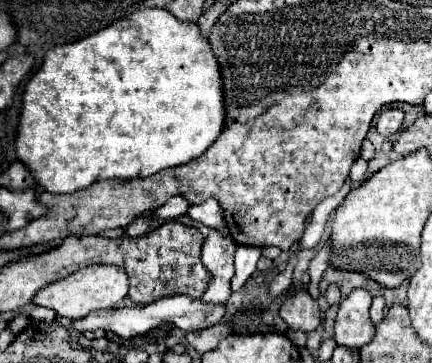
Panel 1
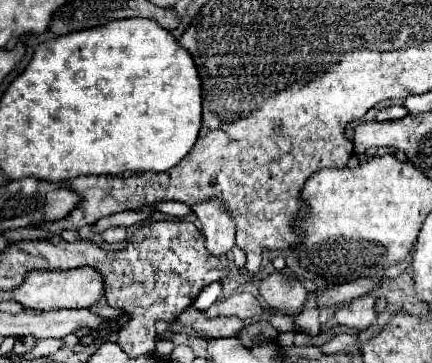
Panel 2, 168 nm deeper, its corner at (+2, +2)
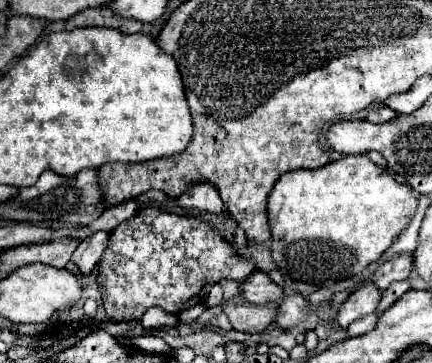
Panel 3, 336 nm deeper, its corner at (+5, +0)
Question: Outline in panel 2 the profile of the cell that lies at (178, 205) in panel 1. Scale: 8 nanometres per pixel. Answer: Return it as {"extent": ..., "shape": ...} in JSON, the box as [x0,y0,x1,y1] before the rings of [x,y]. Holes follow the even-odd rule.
{"extent":[93,207,153,233],"shape":[[[143,207],[143,209],[135,209],[135,211],[121,211],[121,213],[115,213],[115,215],[109,215],[109,217],[101,217],[95,225],[93,225],[93,233],[103,233],[105,229],[109,227],[129,227],[129,225],[137,225],[141,223],[143,219],[147,219],[149,215],[153,213],[151,207]]]}

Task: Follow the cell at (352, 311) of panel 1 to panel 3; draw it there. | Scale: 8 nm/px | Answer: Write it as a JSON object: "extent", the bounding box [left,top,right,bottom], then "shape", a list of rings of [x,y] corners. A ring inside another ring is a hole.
{"extent":[336,283,382,329],"shape":[[[372,283],[356,289],[348,297],[348,301],[340,307],[340,311],[338,311],[338,317],[336,319],[338,319],[340,329],[346,329],[352,321],[374,313],[376,311],[376,305],[380,301],[380,295],[382,295],[380,289],[376,285],[372,285]]]}

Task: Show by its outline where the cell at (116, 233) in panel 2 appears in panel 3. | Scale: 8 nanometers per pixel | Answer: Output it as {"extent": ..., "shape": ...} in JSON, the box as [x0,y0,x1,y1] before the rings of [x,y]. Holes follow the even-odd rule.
{"extent":[72,231,108,275],"shape":[[[98,231],[98,233],[90,235],[90,239],[84,239],[80,243],[80,247],[72,255],[72,261],[80,267],[82,275],[88,275],[92,271],[92,267],[100,261],[100,257],[106,249],[106,243],[108,243],[108,233],[104,233],[104,231]]]}

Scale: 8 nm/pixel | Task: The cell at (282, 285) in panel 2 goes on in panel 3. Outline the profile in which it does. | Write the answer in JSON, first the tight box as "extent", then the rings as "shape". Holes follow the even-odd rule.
{"extent":[242,271,284,305],"shape":[[[254,271],[244,283],[242,297],[252,305],[266,305],[284,299],[284,289],[276,285],[266,273]]]}

